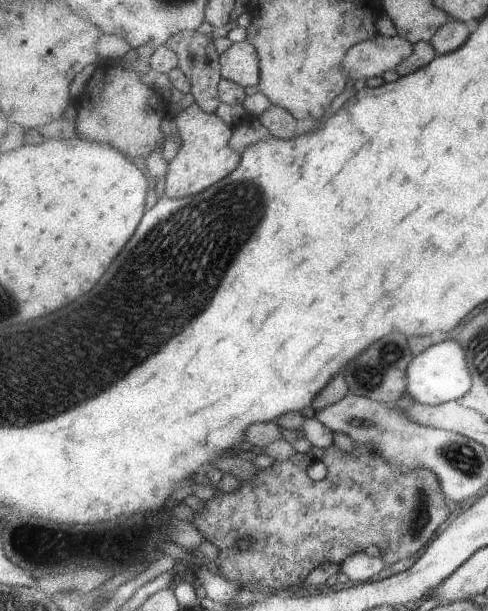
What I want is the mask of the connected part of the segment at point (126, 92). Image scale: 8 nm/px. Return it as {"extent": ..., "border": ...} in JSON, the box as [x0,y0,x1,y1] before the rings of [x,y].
{"extent":[78,65,171,159],"border":[[[99,65],[90,95],[84,97],[78,121],[80,135],[93,142],[112,144],[136,159],[146,159],[152,151],[162,150],[166,143],[163,123],[171,113],[170,103],[142,81],[142,72],[118,68],[115,75],[108,75],[103,81],[99,78],[103,71]]]}

